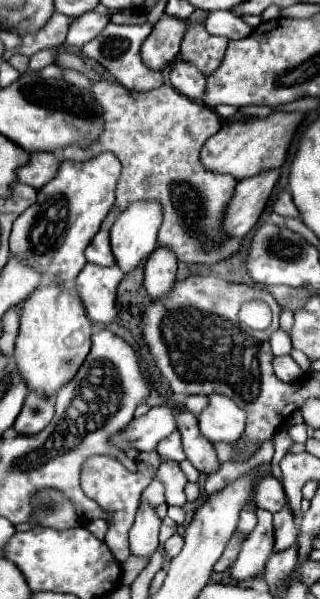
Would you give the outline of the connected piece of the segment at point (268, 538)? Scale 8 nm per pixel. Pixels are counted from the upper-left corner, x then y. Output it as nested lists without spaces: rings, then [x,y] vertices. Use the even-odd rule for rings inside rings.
[[[257,509],[257,527],[245,539],[237,561],[231,567],[231,579],[247,581],[263,575],[265,563],[273,553],[275,531],[273,531],[273,515],[265,509]]]

